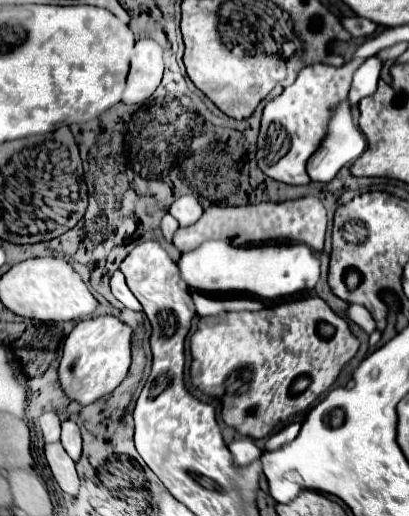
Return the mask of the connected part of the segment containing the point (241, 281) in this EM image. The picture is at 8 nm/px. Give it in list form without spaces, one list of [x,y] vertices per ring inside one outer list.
[[[223,240],[203,242],[197,250],[179,260],[181,278],[189,288],[203,294],[247,294],[259,300],[273,300],[301,290],[313,290],[319,280],[319,256],[305,244],[237,248]]]

